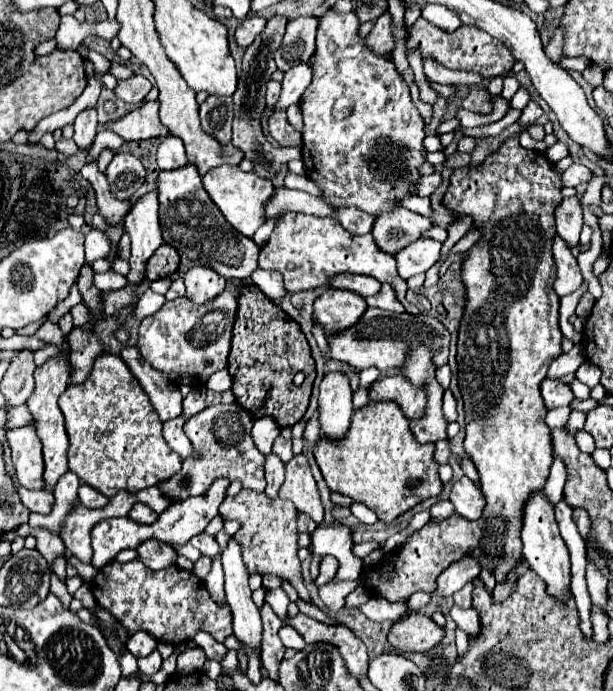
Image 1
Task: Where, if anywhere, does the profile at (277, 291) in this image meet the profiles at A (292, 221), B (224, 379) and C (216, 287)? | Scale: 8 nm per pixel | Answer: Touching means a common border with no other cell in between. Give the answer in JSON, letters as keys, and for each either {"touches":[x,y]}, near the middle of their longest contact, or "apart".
{"A":{"touches":[279,273]},"B":"apart","C":"apart"}

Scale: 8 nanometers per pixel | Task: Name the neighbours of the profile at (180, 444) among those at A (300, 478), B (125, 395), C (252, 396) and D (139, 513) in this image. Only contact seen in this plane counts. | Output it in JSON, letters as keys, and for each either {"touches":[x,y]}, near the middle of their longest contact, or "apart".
{"A":"apart","B":{"touches":[169,445]},"C":"apart","D":"apart"}

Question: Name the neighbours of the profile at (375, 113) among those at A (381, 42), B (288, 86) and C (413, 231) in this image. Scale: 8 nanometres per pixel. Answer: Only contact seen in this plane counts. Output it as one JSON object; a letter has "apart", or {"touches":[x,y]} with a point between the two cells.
{"A":{"touches":[373,52]},"B":{"touches":[310,81]},"C":{"touches":[387,211]}}

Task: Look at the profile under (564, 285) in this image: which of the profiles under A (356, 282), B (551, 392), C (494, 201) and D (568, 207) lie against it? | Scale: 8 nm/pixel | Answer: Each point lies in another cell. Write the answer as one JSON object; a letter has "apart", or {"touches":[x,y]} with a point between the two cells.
{"A":"apart","B":"apart","C":{"touches":[554,266]},"D":{"touches":[564,240]}}

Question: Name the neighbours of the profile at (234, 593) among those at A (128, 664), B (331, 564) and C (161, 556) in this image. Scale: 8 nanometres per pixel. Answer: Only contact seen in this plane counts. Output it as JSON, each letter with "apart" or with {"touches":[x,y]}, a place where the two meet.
{"A":"apart","B":"apart","C":"apart"}

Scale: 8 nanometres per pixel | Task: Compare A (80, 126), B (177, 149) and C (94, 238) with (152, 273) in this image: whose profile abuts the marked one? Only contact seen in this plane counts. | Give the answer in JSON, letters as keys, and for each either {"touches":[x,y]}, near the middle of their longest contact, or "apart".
{"A":"apart","B":"apart","C":"apart"}

